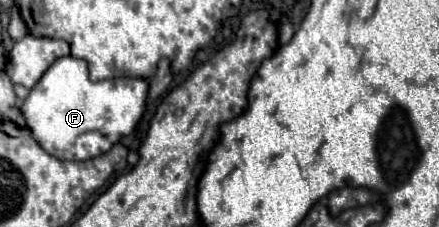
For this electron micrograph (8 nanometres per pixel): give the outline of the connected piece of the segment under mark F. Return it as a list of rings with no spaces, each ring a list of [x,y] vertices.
[[[63,56],[43,74],[37,86],[31,90],[27,100],[21,106],[21,112],[27,120],[27,128],[31,130],[33,138],[41,142],[41,148],[55,158],[61,160],[91,160],[101,156],[113,148],[123,136],[129,136],[139,120],[147,110],[147,96],[149,96],[149,82],[145,78],[117,78],[117,80],[101,80],[91,82],[85,60],[77,60],[73,56]]]

